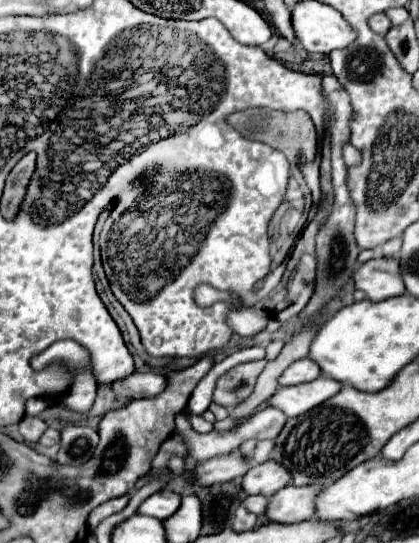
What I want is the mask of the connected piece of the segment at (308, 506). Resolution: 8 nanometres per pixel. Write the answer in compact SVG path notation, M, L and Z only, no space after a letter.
M288 485L270 497L270 505L266 511L268 521L276 523L298 523L300 519L312 519L316 513L316 495L324 485Z

